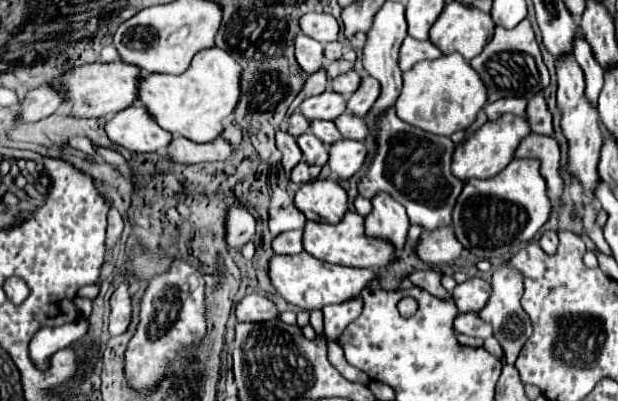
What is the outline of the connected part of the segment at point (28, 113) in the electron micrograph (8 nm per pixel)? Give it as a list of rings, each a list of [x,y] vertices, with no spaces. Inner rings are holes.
[[[42,84],[40,88],[34,88],[26,94],[20,118],[22,118],[22,122],[38,122],[38,120],[54,114],[54,110],[64,102],[66,102],[64,92],[60,92],[52,84]]]

